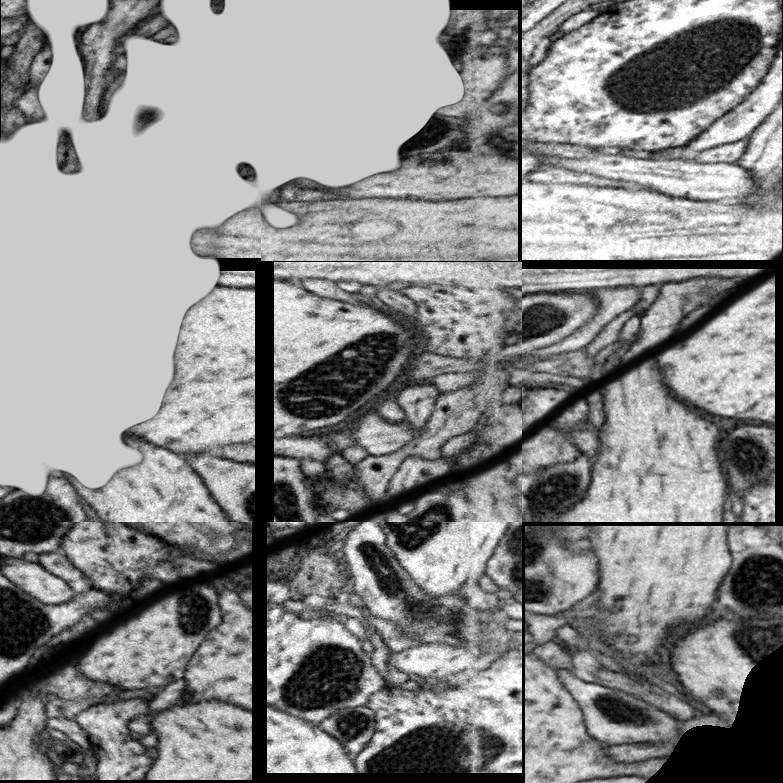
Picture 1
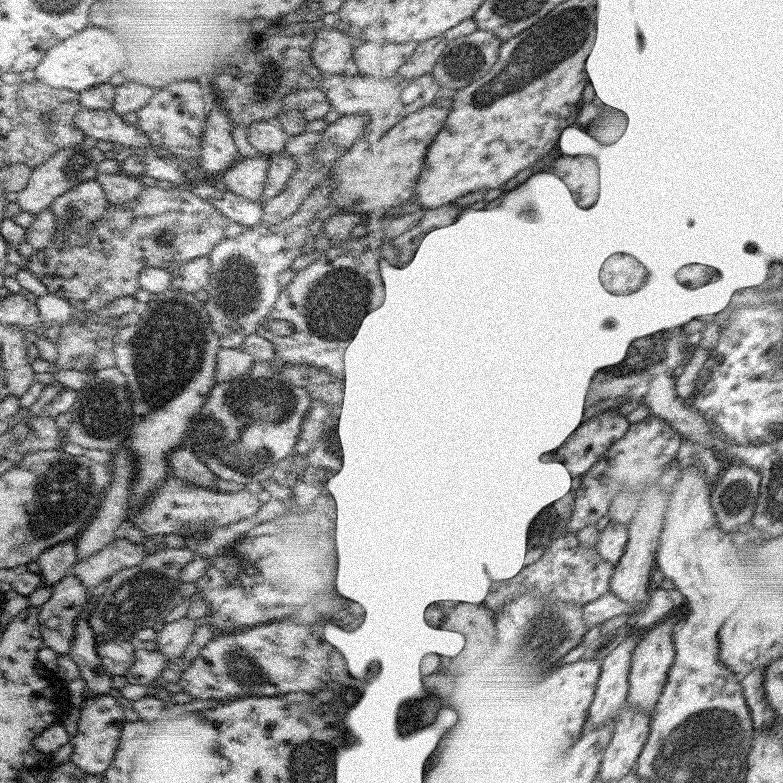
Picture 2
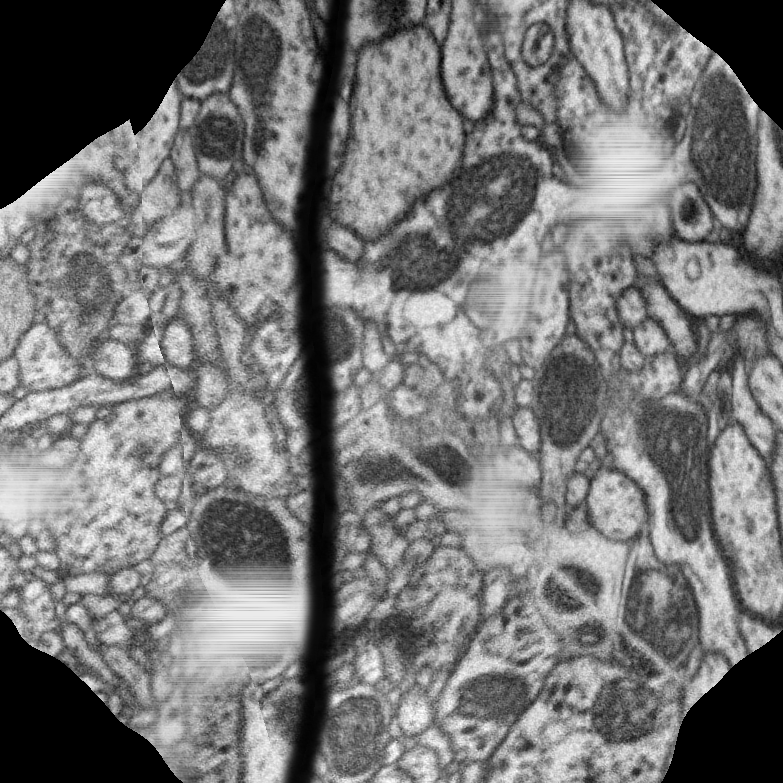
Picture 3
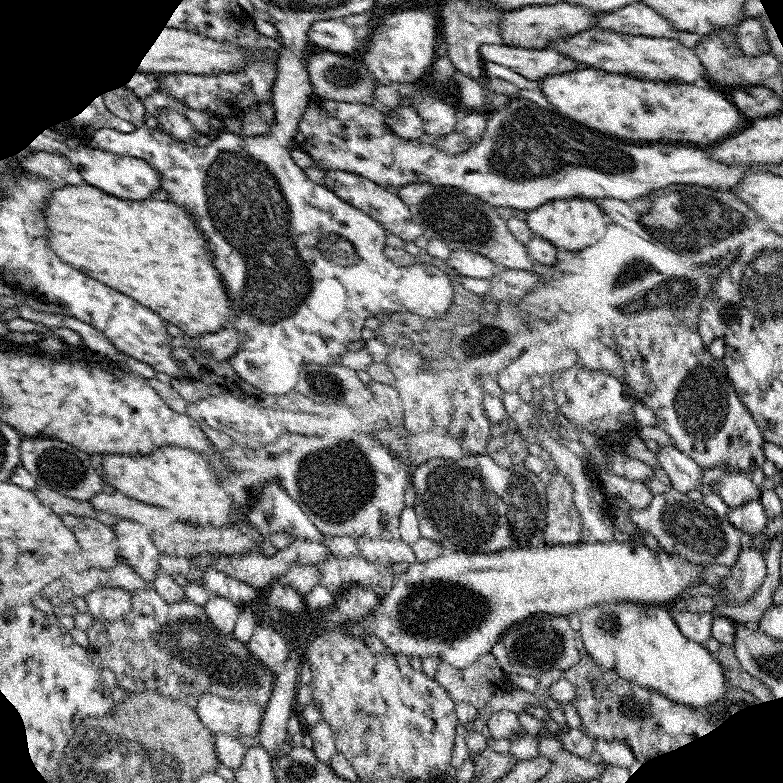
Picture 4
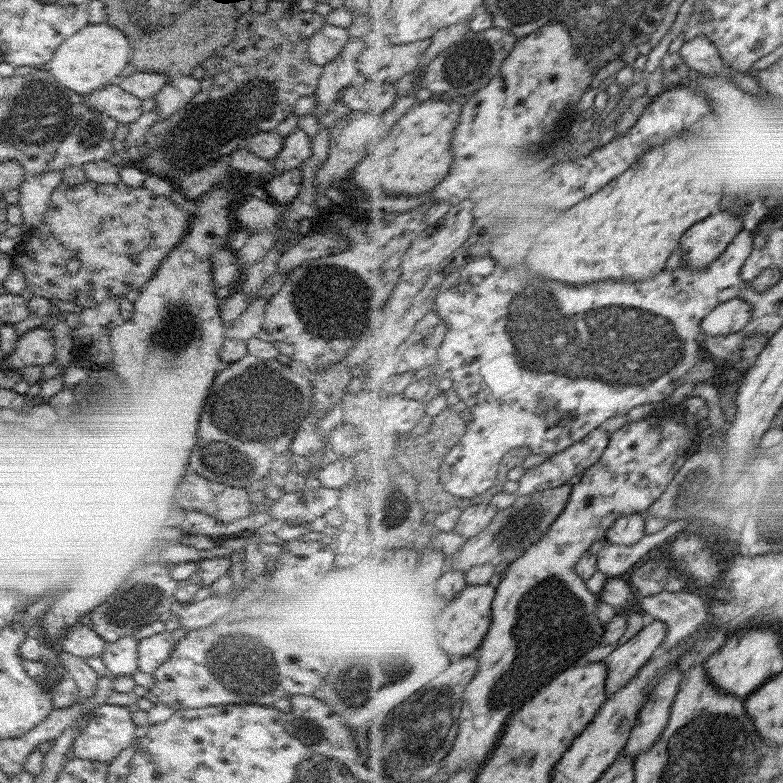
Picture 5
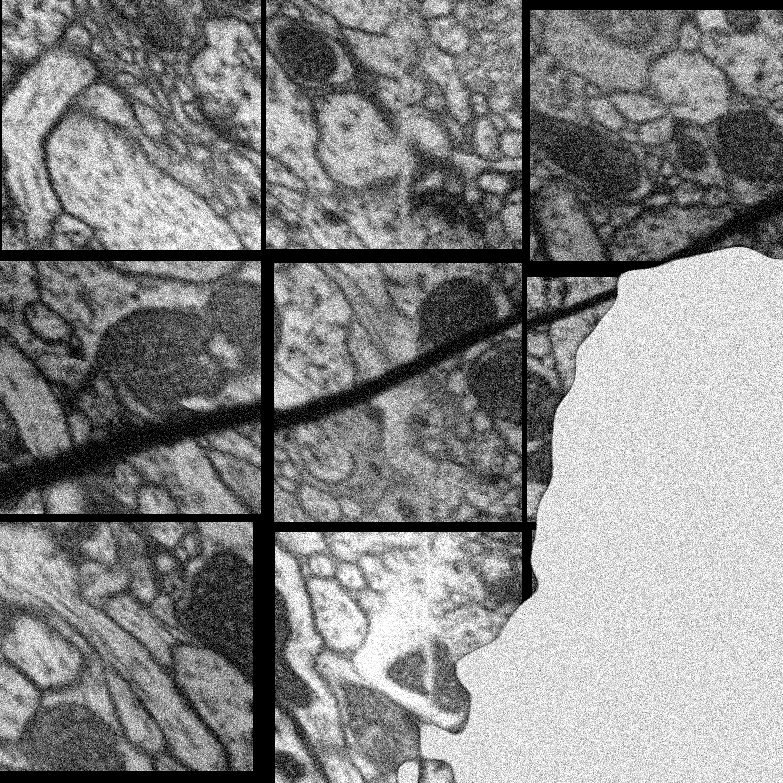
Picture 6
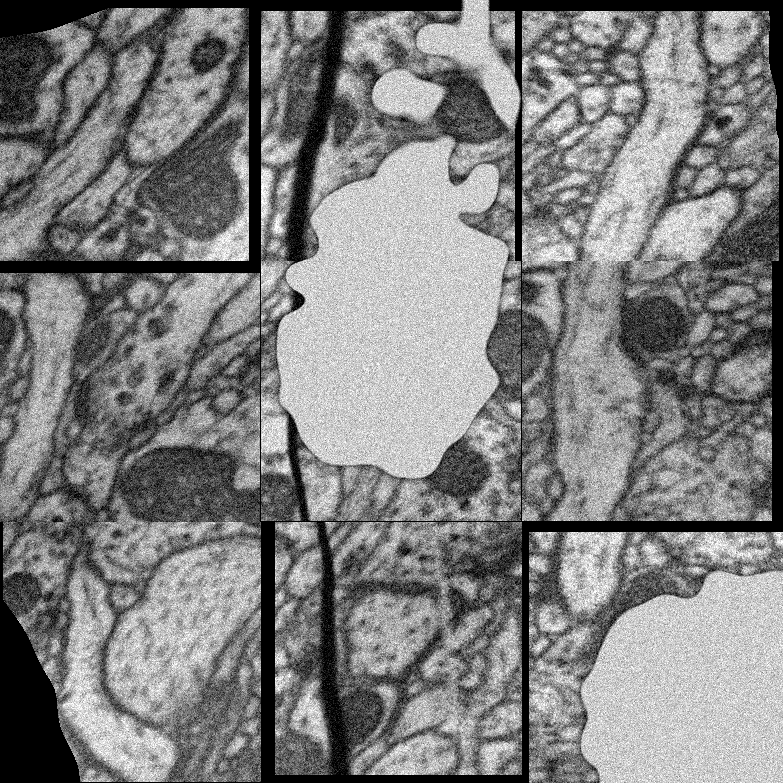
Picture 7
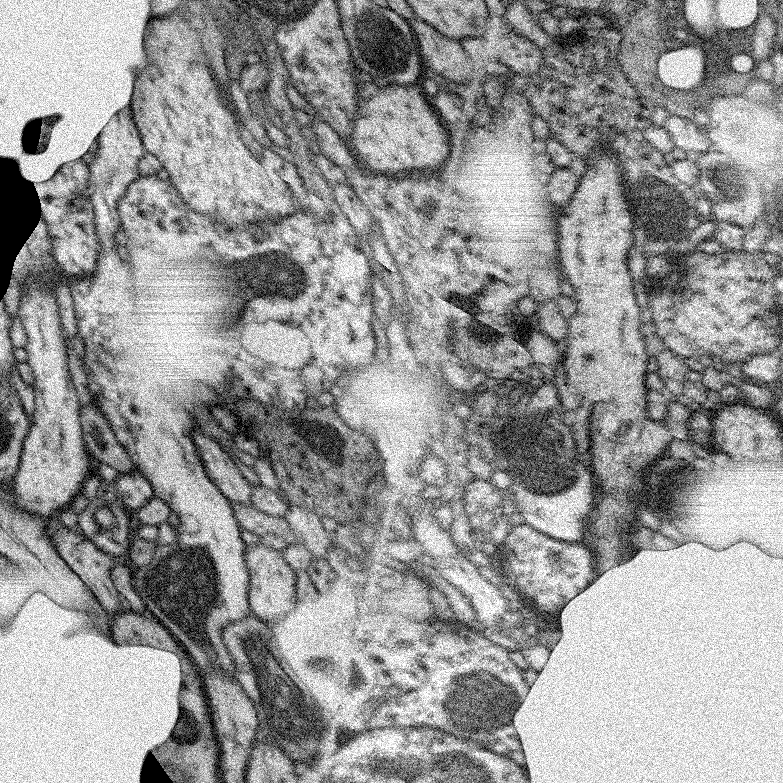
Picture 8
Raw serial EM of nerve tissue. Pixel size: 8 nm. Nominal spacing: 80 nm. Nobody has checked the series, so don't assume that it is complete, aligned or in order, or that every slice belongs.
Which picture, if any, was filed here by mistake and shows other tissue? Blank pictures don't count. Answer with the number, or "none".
1

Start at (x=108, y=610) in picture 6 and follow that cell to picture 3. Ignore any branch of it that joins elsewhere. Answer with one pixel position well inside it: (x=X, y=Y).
(x=761, y=433)

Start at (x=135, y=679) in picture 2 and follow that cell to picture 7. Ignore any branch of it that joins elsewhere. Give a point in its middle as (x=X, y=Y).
(x=564, y=119)

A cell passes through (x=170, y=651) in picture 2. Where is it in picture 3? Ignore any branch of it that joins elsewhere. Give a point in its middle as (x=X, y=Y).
(x=413, y=716)

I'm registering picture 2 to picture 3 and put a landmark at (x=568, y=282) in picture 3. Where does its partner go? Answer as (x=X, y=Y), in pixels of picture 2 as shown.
(x=605, y=453)

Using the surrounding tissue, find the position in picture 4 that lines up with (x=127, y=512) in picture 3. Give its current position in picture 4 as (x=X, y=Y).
(x=404, y=700)

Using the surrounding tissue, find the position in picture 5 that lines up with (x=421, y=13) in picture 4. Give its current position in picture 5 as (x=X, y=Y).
(x=717, y=585)

